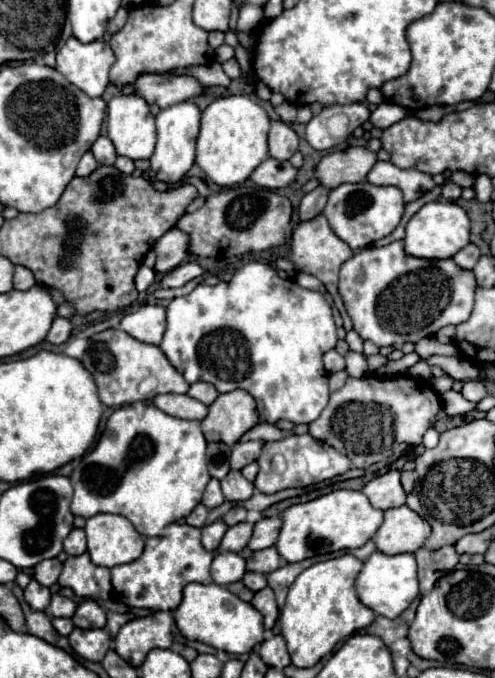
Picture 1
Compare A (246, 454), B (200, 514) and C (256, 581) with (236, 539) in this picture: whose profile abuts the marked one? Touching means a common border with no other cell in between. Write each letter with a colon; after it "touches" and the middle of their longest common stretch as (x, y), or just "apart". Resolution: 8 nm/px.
A: apart
B: apart
C: apart

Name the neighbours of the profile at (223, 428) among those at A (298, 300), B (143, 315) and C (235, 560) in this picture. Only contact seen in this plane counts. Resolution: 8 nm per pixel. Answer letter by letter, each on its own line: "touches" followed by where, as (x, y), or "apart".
A: touches (250, 395)
B: apart
C: apart

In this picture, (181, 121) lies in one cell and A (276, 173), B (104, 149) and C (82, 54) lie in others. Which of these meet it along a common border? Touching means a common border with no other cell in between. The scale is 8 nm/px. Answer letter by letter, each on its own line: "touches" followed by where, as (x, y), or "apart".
A: apart
B: apart
C: apart

